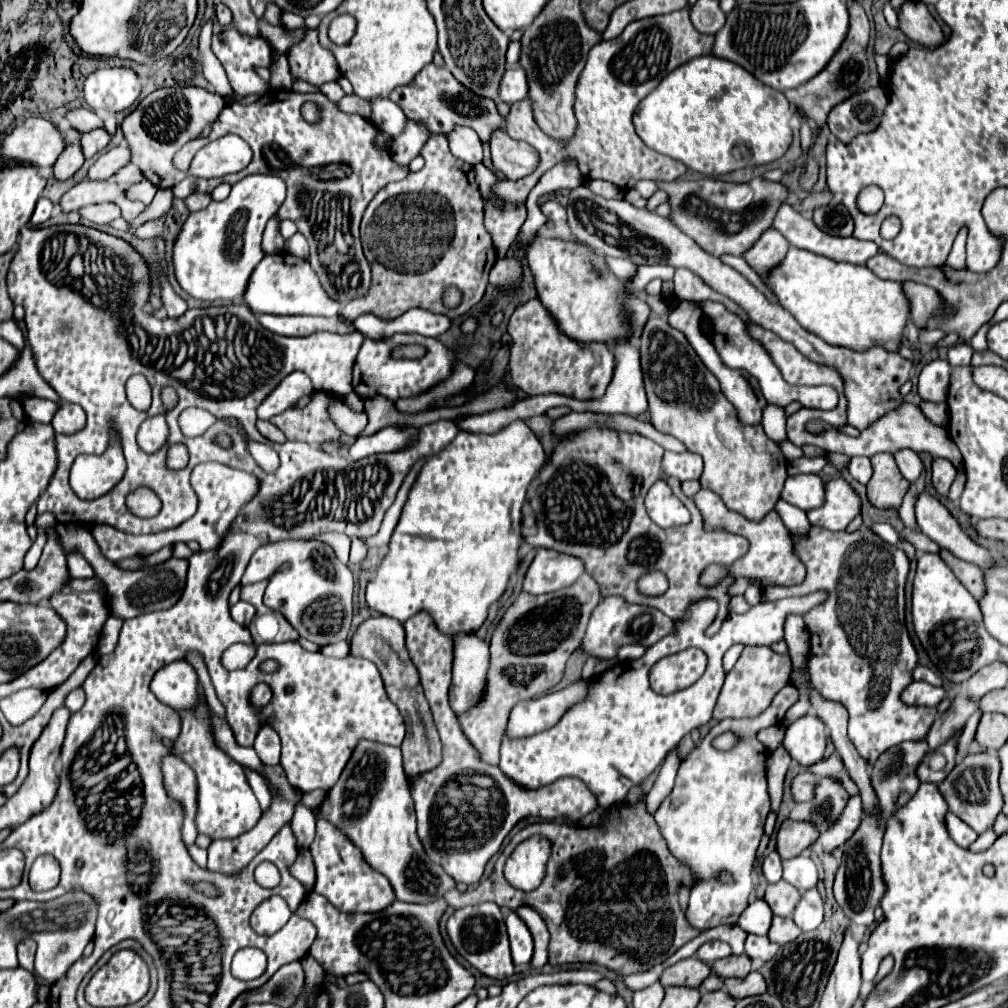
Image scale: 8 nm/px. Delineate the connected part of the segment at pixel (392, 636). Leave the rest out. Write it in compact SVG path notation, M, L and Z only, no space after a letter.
M370 616L366 618L356 632L352 634L350 640L350 656L360 656L366 660L372 660L384 680L384 688L388 698L398 706L404 724L406 724L406 736L402 742L402 756L404 756L404 770L406 776L412 780L416 776L422 776L430 770L434 770L442 762L442 752L440 752L440 738L428 708L428 702L422 694L422 686L418 680L418 672L412 666L412 660L406 652L404 646L404 628L398 620L388 618L388 616Z

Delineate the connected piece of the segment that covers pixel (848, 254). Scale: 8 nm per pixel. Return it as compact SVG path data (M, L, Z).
M790 204L780 206L772 228L776 228L790 242L790 246L802 248L802 250L808 250L808 252L814 252L814 254L820 254L820 256L826 256L826 258L832 258L836 262L850 262L850 264L864 266L878 252L878 246L874 242L864 242L864 240L856 240L856 238L838 238L838 236L830 236L826 232L820 232L808 216L800 214Z

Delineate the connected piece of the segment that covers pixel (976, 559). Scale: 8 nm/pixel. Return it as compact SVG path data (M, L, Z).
M926 490L920 492L920 496L916 496L914 502L916 508L916 520L920 530L932 538L938 546L950 550L954 556L974 562L980 568L988 568L990 564L994 564L994 556L978 546L956 522L956 518L948 512L948 508L944 504L940 504L932 494L928 494Z

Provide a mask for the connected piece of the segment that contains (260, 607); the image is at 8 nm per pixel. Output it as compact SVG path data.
M250 584L250 586L242 586L242 592L240 592L240 600L246 600L246 602L254 604L256 610L258 610L258 614L268 614L268 612L270 612L270 610L262 604L264 586L266 586L266 584Z

